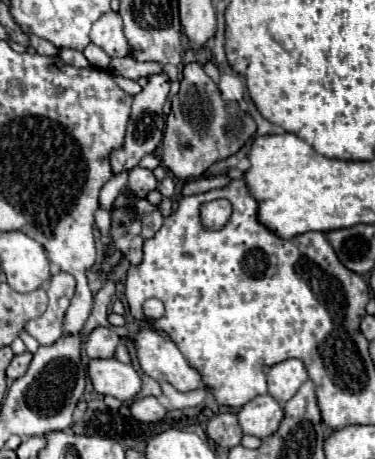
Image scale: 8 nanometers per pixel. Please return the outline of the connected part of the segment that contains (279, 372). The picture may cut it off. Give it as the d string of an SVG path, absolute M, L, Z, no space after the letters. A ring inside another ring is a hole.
M286 359L268 371L268 393L278 401L290 401L300 385L308 379L308 371L300 359Z

